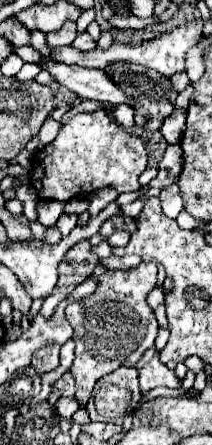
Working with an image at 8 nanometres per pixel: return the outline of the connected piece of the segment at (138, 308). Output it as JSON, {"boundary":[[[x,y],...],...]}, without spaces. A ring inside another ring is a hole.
{"boundary":[[[141,262],[131,270],[107,270],[103,276],[99,276],[99,286],[89,298],[67,306],[65,314],[75,330],[75,360],[71,374],[75,376],[77,384],[75,398],[81,402],[81,406],[87,404],[99,378],[119,366],[135,366],[143,352],[153,346],[159,324],[145,300],[147,294],[155,288],[155,280],[157,266],[153,262]]]}

